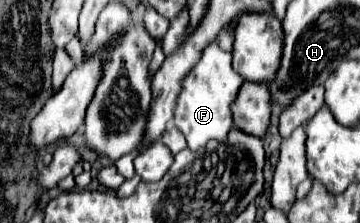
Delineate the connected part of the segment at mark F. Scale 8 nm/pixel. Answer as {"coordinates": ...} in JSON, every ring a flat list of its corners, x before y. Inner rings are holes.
{"coordinates":[[211,42,197,66,183,80,183,92,175,108,175,126,185,134,191,150,203,148,209,140,227,140,227,132,233,128,231,104,243,86,243,76,239,76,231,66,231,54,221,50,217,42]]}

